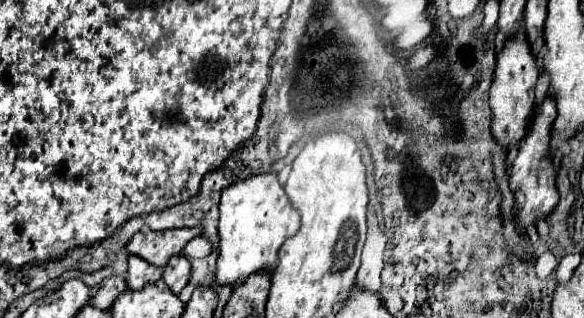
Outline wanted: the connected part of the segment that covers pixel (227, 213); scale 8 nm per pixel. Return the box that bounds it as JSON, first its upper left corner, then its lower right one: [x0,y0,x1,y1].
[217,172,301,284]

